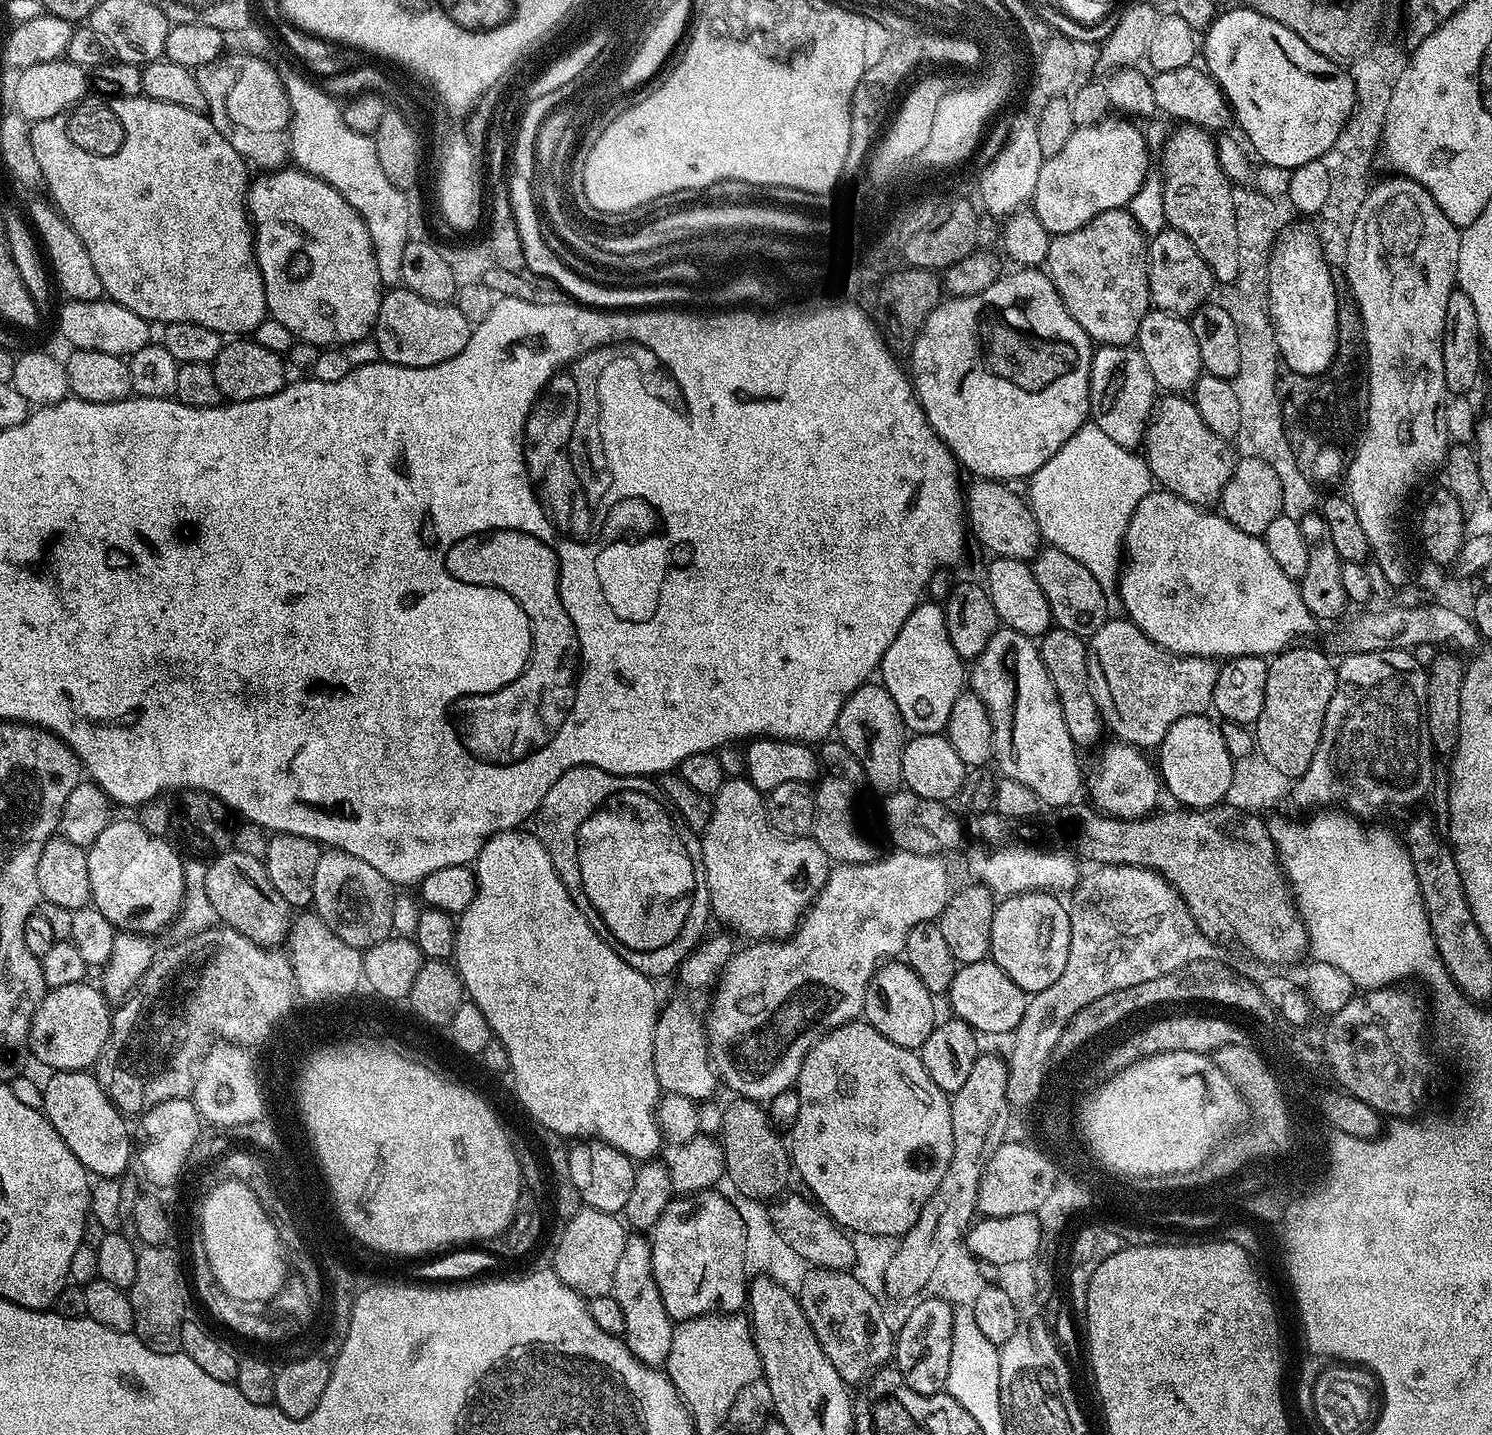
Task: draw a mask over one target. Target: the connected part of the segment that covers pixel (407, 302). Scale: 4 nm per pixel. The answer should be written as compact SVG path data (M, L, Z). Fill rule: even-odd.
M403 286L384 292L374 329L374 341L380 351L379 359L386 364L397 364L407 368L438 366L462 350L470 342L473 325L457 310L455 303L435 304Z

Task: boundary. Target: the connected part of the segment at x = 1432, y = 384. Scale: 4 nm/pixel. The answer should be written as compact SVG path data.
M1399 174L1389 175L1389 180L1380 180L1369 187L1366 200L1362 202L1358 209L1355 223L1350 229L1348 236L1348 247L1346 262L1342 267L1342 275L1348 280L1348 287L1352 289L1352 296L1358 302L1362 322L1364 323L1364 345L1368 351L1368 381L1369 408L1366 427L1360 442L1360 449L1352 458L1346 469L1346 479L1348 478L1348 492L1346 498L1354 506L1358 514L1358 522L1362 522L1362 531L1366 533L1366 542L1371 559L1376 559L1376 564L1380 567L1380 572L1384 575L1384 580L1388 584L1393 584L1396 588L1407 589L1410 584L1408 576L1408 560L1404 557L1404 552L1400 549L1400 544L1396 541L1396 519L1400 516L1400 507L1404 504L1404 499L1408 496L1408 491L1415 486L1419 480L1424 480L1432 471L1439 469L1444 463L1444 455L1450 447L1446 422L1443 420L1443 407L1446 403L1446 389L1444 387L1444 371L1442 370L1442 342L1444 341L1444 327L1446 326L1446 298L1457 287L1456 271L1458 270L1458 246L1460 245L1461 229L1456 227L1446 214L1430 198L1430 194L1418 182Z

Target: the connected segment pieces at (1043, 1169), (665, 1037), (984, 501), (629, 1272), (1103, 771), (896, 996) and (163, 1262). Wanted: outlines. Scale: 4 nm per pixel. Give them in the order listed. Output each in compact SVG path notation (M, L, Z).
M1012 1138L998 1146L990 1158L990 1162L984 1167L984 1173L978 1186L977 1213L981 1217L993 1216L994 1218L1006 1218L1010 1214L1039 1213L1040 1207L1052 1196L1052 1191L1057 1191L1058 1183L1053 1167L1046 1161L1040 1152L1032 1152L1032 1149L1017 1147L1017 1139Z
M672 1000L663 1005L656 1017L654 1026L654 1074L658 1074L658 1082L665 1093L682 1094L682 1098L690 1098L697 1102L711 1101L716 1096L718 1077L708 1055L708 1033L703 1015L696 1013L696 1008L688 1000Z
M976 478L971 482L966 488L966 524L971 535L973 532L977 542L989 548L993 557L1031 561L1042 547L1042 537L1027 499L998 480Z
M625 1235L622 1259L614 1270L614 1286L610 1295L618 1302L618 1306L622 1306L622 1315L626 1322L622 1339L634 1358L652 1368L667 1365L674 1321L670 1314L666 1314L666 1305L662 1303L658 1282L654 1282L652 1241L647 1235Z
M1123 742L1105 743L1099 749L1100 753L1096 756L1096 761L1092 764L1092 769L1086 772L1086 792L1092 795L1091 803L1106 816L1116 816L1119 820L1141 820L1144 816L1157 811L1156 803L1162 796L1162 781L1158 775L1157 769L1143 757L1145 756L1141 749L1132 747L1131 744Z
M885 962L870 978L862 1016L870 1026L874 1026L874 1030L878 1030L878 1034L890 1038L890 1042L918 1050L924 1045L926 1038L930 1038L938 1023L935 1003L937 1001L932 993L926 990L926 986L922 986L922 978L918 978L918 974L914 974L907 963Z
M149 1244L137 1251L138 1271L132 1287L127 1289L130 1302L134 1306L135 1335L140 1337L147 1348L158 1354L174 1354L181 1351L182 1326L189 1319L190 1276L186 1271L185 1261L183 1264L179 1254L168 1247Z

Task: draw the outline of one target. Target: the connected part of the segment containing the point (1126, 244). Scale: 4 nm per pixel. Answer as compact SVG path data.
M1127 207L1106 210L1104 213L1098 214L1092 221L1086 222L1078 230L1071 230L1070 233L1062 233L1053 235L1048 241L1048 259L1046 261L1046 271L1052 285L1058 290L1058 294L1062 298L1062 302L1066 306L1066 310L1070 314L1070 318L1074 318L1074 322L1078 322L1078 326L1082 326L1082 330L1086 330L1086 334L1097 345L1102 344L1126 344L1131 345L1138 334L1138 326L1142 326L1142 318L1146 318L1146 314L1150 311L1150 282L1148 281L1148 245L1146 234L1138 226L1138 222L1134 222L1131 211Z

